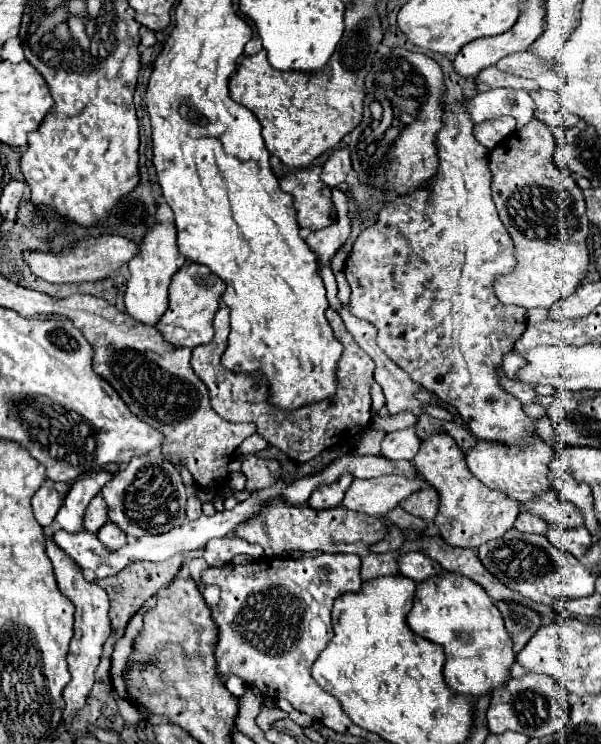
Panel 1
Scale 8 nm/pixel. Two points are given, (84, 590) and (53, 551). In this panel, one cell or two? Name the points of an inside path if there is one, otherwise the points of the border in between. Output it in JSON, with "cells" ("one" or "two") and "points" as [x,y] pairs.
{"cells":"one","points":[[78,575],[60,565]]}

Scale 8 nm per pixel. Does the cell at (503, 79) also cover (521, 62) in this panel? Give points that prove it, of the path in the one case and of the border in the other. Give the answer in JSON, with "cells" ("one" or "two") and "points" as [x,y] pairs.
{"cells":"two","points":[[496,66],[500,71],[505,71],[506,73],[512,73],[512,75],[517,75],[518,77],[525,77],[526,79],[530,79]]}

